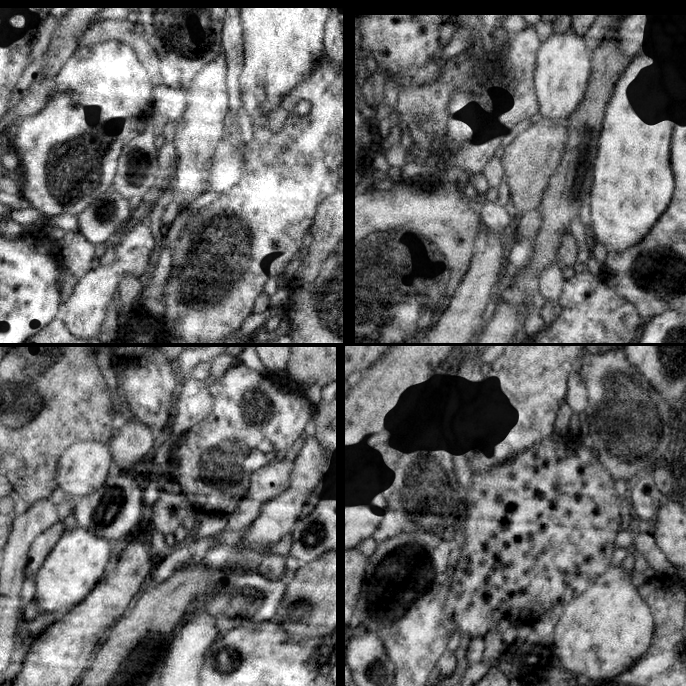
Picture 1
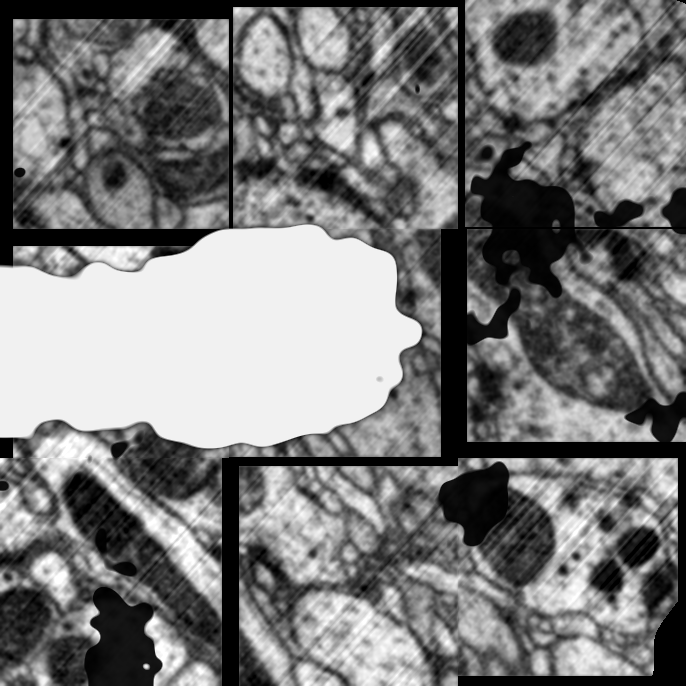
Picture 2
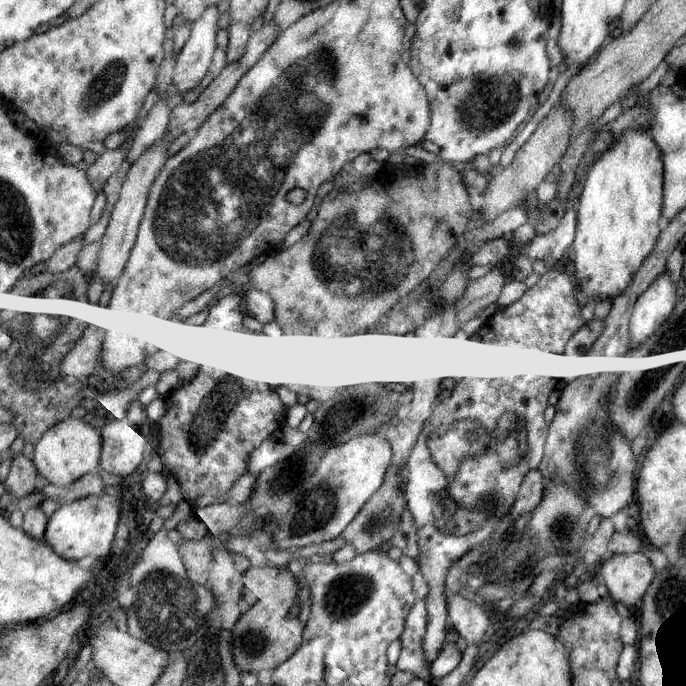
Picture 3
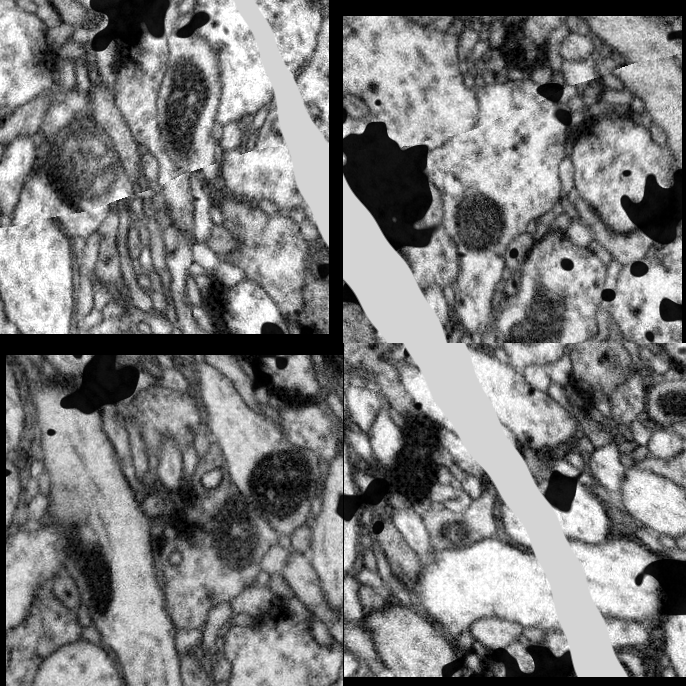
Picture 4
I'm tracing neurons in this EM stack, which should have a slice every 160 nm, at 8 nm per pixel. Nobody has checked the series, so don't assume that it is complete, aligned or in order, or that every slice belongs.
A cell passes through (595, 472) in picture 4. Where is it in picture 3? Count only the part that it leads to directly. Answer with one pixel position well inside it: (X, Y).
(124, 442)

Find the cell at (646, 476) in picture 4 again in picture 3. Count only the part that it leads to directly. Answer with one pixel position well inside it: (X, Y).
(75, 447)

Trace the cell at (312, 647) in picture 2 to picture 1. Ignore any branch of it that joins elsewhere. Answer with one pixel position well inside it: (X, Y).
(633, 181)

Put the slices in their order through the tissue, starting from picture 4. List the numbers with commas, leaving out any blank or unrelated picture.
4, 2, 3, 1

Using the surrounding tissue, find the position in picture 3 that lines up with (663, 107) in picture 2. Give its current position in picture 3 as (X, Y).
(28, 67)

